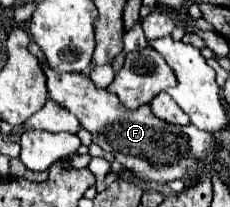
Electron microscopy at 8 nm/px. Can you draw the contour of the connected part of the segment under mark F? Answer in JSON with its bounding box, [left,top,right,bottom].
[42,64,214,184]

